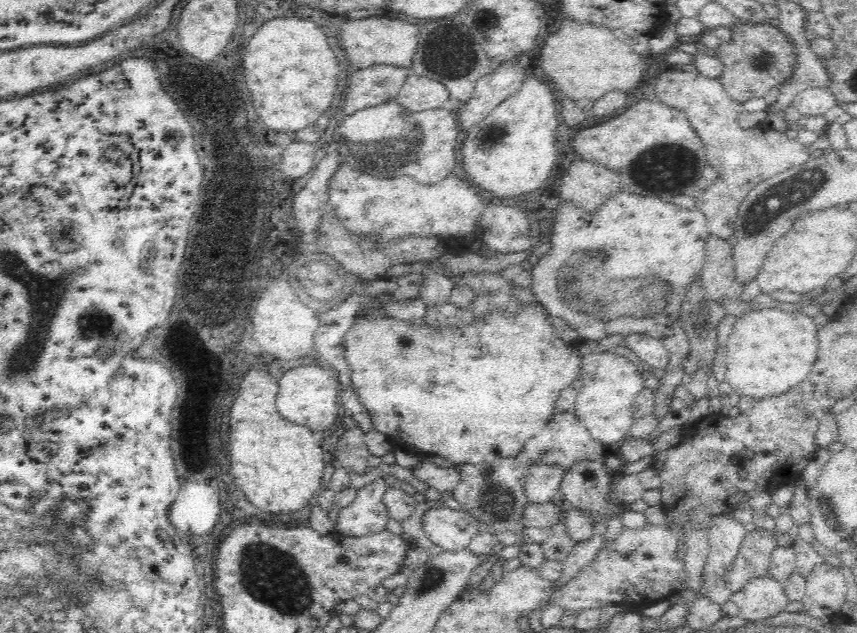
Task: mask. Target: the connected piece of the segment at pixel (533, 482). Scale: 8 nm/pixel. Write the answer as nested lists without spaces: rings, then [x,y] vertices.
[[[532,464],[525,482],[530,504],[545,504],[559,497],[558,491],[566,470],[557,464]]]

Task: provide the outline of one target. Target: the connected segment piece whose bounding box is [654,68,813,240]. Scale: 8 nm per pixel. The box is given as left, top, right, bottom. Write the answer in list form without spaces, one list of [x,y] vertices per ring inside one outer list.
[[[679,68],[664,71],[664,74],[656,80],[654,88],[657,100],[666,104],[666,106],[682,110],[686,113],[691,125],[701,138],[707,151],[707,165],[715,168],[718,177],[714,183],[704,191],[700,192],[697,199],[697,207],[705,214],[707,218],[707,229],[710,235],[714,234],[726,240],[733,240],[732,234],[735,234],[735,222],[739,206],[742,204],[745,196],[757,185],[765,180],[788,170],[789,168],[806,163],[813,156],[808,145],[800,143],[798,140],[790,139],[784,132],[774,128],[762,130],[760,126],[743,129],[738,125],[737,118],[744,112],[743,103],[736,102],[726,93],[726,89],[718,79],[708,78],[698,70],[683,71]]]

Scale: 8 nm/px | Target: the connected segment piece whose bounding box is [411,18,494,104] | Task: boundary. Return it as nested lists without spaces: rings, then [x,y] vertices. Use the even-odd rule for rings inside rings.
[[[438,18],[420,26],[420,44],[411,67],[417,75],[442,83],[454,98],[460,96],[462,100],[459,102],[462,104],[472,96],[478,78],[490,74],[494,69],[492,60],[486,58],[484,48],[478,46],[472,32],[464,24],[456,22],[454,18]],[[478,48],[480,48],[480,56],[478,56]]]

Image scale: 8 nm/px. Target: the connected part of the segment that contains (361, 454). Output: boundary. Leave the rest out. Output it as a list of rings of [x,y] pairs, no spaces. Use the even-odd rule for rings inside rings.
[[[358,427],[346,430],[339,438],[336,446],[335,458],[338,458],[343,468],[348,472],[364,474],[368,471],[370,451],[366,447],[365,433]]]

